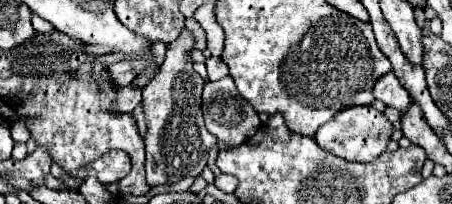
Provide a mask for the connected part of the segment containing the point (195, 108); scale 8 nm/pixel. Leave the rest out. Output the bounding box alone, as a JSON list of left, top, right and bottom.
[143,30,215,186]

